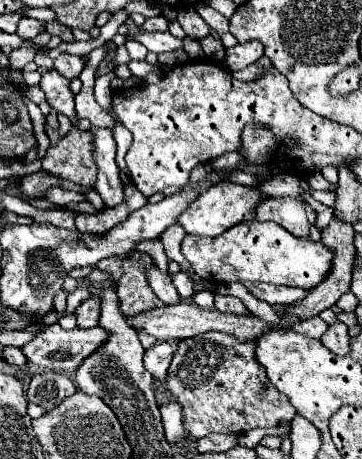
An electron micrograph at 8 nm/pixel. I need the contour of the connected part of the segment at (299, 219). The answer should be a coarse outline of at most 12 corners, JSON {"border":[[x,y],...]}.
{"border":[[269,198],[257,220],[271,220],[307,238],[311,206],[297,198]]}

